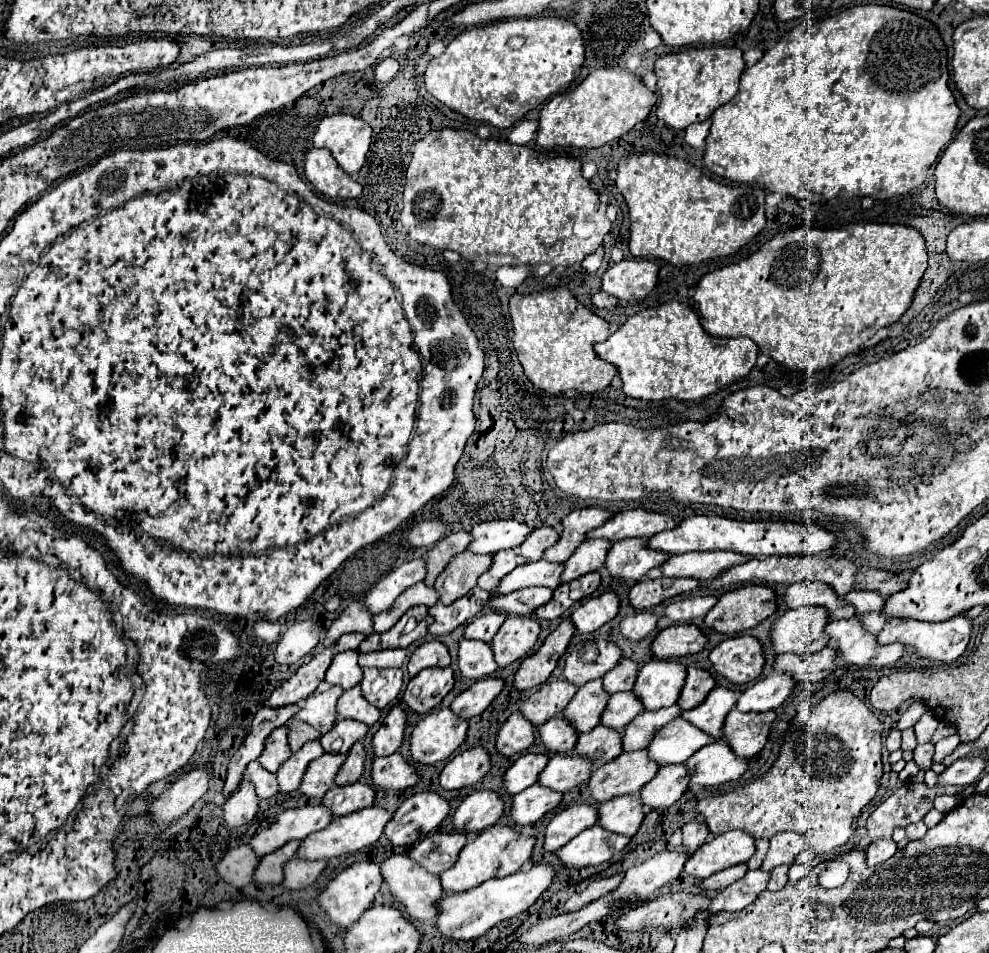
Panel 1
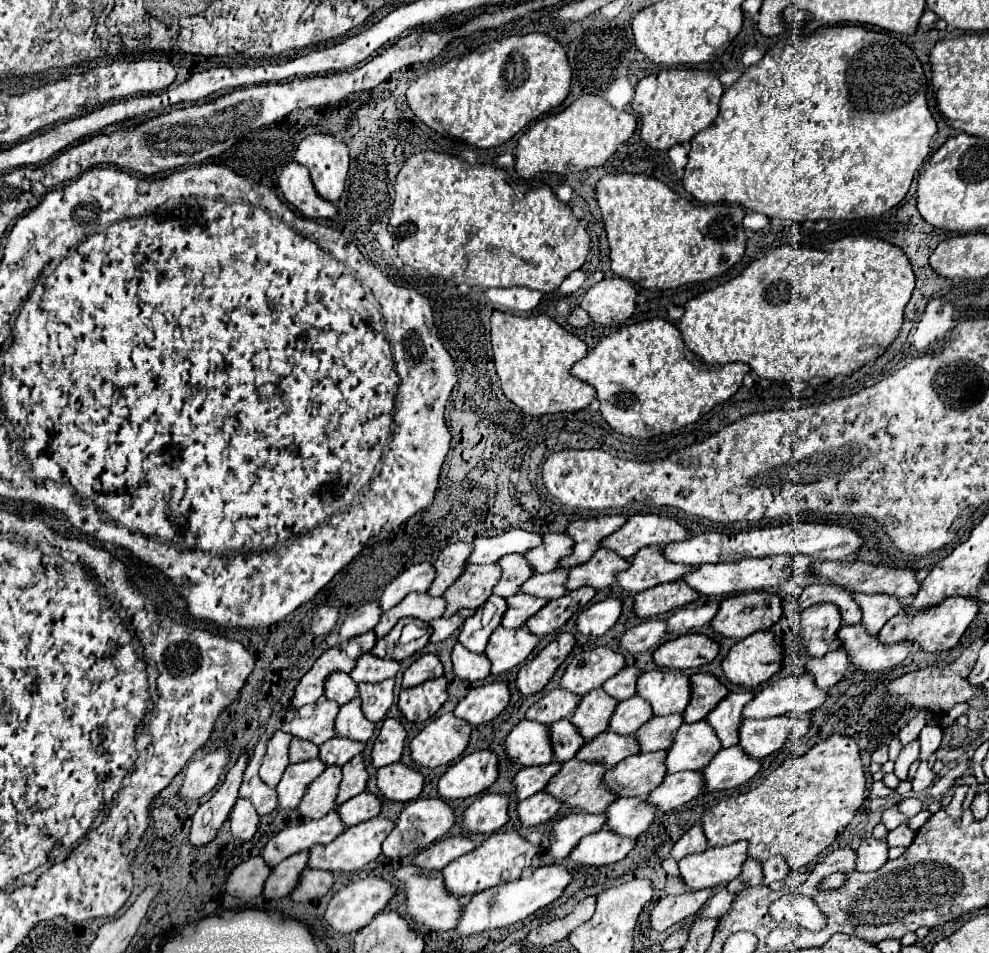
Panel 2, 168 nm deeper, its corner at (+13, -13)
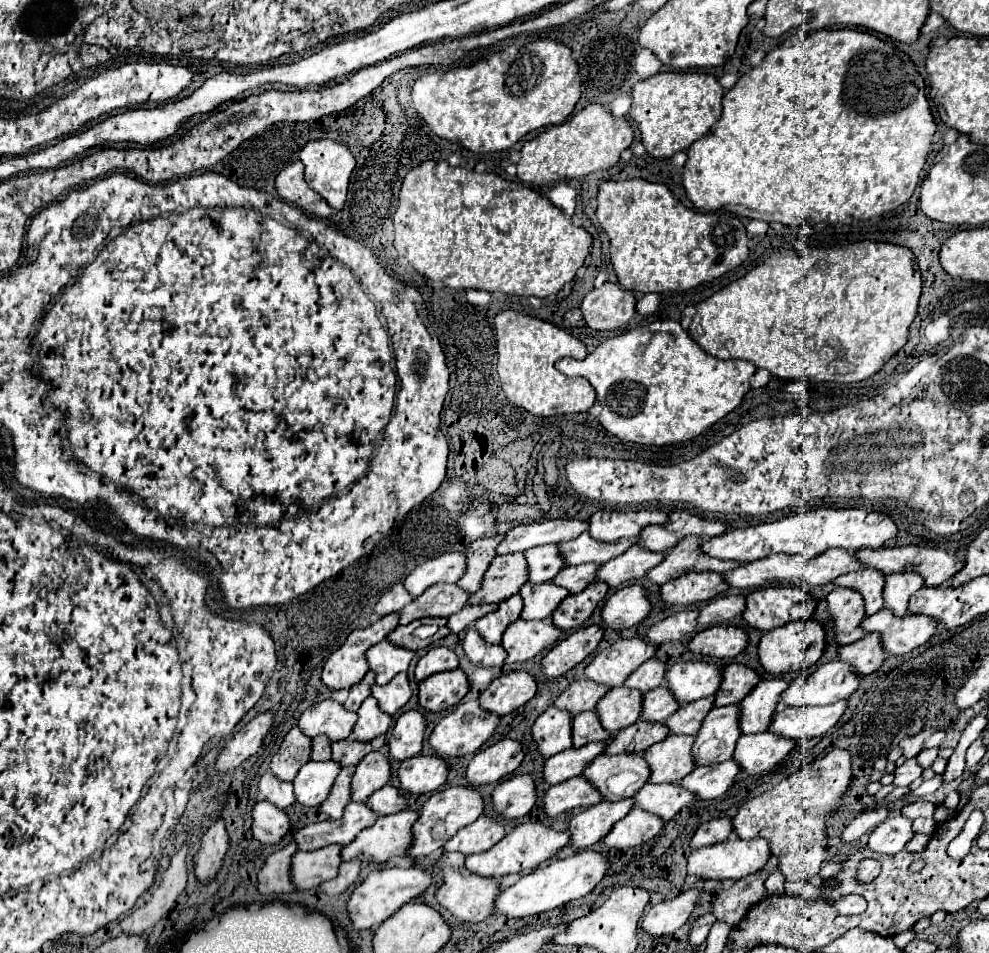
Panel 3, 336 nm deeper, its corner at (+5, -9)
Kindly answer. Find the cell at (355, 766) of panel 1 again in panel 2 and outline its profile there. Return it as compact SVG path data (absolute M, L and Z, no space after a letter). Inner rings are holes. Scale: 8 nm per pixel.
M357 755L353 757L345 767L343 767L343 781L341 781L341 787L339 787L339 795L337 795L337 805L341 805L343 801L359 795L365 791L367 787L367 779L369 779L369 773L363 765L363 757Z

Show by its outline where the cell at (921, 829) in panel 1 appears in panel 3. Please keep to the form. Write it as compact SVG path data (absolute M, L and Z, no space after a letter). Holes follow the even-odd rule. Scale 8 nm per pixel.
M915 819L915 821L913 821L913 831L915 831L915 833L931 835L931 833L933 833L933 827L935 827L935 821L933 821L933 819Z

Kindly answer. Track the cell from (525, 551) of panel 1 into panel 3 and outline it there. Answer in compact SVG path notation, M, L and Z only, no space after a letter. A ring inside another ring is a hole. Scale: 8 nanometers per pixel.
M583 531L577 539L559 543L559 553L561 553L565 565L581 565L581 563L603 565L609 559L615 559L617 555L625 553L637 541L639 539L617 541L617 543L599 543L599 541L593 541L593 537L587 531Z

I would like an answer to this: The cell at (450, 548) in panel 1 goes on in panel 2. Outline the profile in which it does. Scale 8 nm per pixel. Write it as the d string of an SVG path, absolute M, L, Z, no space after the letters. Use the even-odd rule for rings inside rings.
M453 543L441 551L435 561L437 577L429 589L429 595L439 597L445 593L445 589L449 589L449 585L453 585L453 581L457 581L457 577L465 571L471 551L473 547L469 543Z

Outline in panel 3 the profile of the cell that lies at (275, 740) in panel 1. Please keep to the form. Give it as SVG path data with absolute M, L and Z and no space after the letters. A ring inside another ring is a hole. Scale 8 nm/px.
M293 727L285 735L275 757L271 759L273 775L277 775L283 781L293 781L299 767L309 761L309 753L311 753L311 739L303 735L299 727Z

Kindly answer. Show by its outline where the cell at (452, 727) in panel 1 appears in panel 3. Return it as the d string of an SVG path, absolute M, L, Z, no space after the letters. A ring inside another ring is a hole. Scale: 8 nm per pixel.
M467 701L467 703L459 703L459 707L445 715L433 729L431 737L429 737L429 745L433 747L433 751L439 757L463 757L469 753L477 753L479 747L493 735L495 727L499 725L499 715L495 713L485 713L477 701Z

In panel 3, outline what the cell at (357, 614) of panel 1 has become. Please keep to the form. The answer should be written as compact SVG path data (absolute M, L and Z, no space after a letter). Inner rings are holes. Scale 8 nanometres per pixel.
M397 583L397 585L393 585L389 591L385 591L383 595L381 595L381 599L377 601L377 605L373 607L373 613L377 615L377 617L385 617L385 615L389 615L389 613L397 613L397 611L401 611L407 603L411 603L413 601L413 597L405 591L405 587L403 587L403 583Z

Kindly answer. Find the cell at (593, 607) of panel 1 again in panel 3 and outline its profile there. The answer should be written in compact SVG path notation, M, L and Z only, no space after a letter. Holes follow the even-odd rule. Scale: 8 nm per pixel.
M627 585L615 591L603 605L601 617L603 625L611 629L633 627L643 621L651 611L651 603L647 601L647 591L641 585Z

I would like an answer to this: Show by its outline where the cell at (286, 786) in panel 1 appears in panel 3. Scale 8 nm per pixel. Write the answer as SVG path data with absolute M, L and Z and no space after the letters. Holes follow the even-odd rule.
M309 761L303 765L293 781L297 803L305 807L319 807L329 795L329 789L341 771L341 765L335 761Z

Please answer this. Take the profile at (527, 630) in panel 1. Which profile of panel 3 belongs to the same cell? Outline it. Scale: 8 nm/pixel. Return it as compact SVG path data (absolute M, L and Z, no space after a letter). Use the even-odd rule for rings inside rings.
M513 621L503 633L503 649L507 651L505 663L527 661L535 657L539 651L551 647L561 631L553 627L549 621Z

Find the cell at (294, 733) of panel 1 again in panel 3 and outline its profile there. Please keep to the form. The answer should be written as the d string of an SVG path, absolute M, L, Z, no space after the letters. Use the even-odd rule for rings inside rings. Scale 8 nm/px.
M325 735L313 737L311 741L311 759L313 761L329 761L331 759L331 741Z

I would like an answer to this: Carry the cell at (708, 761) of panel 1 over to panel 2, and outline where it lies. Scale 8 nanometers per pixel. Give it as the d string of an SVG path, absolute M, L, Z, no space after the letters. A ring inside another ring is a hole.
M741 745L721 749L703 769L705 791L723 791L739 787L761 769L761 759L749 757Z

